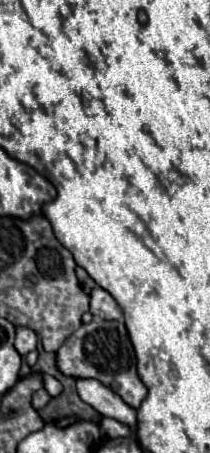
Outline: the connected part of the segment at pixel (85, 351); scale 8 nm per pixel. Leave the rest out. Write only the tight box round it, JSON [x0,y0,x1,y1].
[58,318,148,408]

